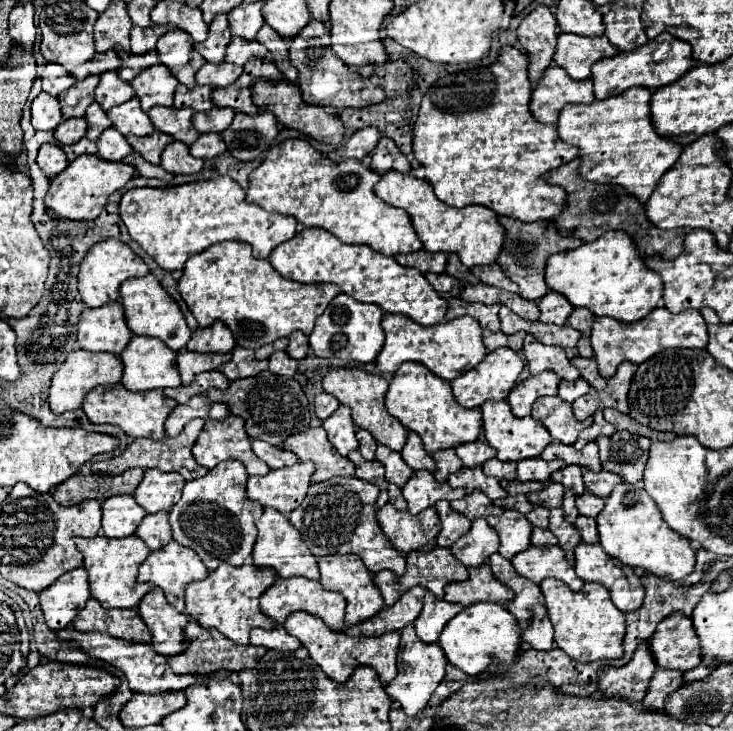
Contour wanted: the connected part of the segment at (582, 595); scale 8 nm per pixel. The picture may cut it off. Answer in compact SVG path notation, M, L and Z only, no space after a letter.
M546 578L540 588L546 598L548 618L554 626L554 642L560 650L578 662L622 658L624 614L618 612L618 608L612 604L610 594L606 588L602 588L602 584L584 584L580 592L572 592L560 580Z

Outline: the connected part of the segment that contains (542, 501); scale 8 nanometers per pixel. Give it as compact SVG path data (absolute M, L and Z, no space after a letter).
M550 482L540 492L528 494L528 500L532 504L544 506L544 508L558 508L558 506L562 506L562 498L564 498L564 488L562 488L562 484L554 484L554 482Z

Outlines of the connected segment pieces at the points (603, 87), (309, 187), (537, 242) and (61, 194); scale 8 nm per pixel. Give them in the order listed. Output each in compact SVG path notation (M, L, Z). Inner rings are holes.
M662 34L656 40L650 40L648 44L640 46L636 50L618 52L612 60L600 60L598 64L594 64L590 78L594 82L596 100L606 100L610 96L622 94L624 90L628 90L632 86L642 86L642 88L648 88L648 90L668 86L674 80L678 80L680 76L684 76L692 66L694 66L694 60L690 58L690 44L686 44L684 40L678 40L678 38L670 36L670 34ZM662 44L668 44L668 52L662 56L662 62L656 62L654 52Z
M284 140L250 174L246 200L266 212L294 216L308 228L324 228L344 244L366 244L386 256L420 250L422 246L418 244L418 236L414 236L408 212L384 204L374 194L378 180L380 176L358 160L338 164L324 158L306 140Z
M498 216L498 222L506 230L504 244L502 244L500 256L496 260L498 266L506 272L506 276L512 282L516 282L520 286L518 294L524 300L540 300L548 292L548 286L544 282L544 266L546 266L546 260L552 254L560 252L560 250L578 248L582 244L582 240L572 238L572 236L560 236L550 220L540 220L540 222L534 222L534 224L526 224L526 222L508 218L508 216Z
M82 154L74 162L70 162L58 176L50 180L50 190L44 198L46 206L54 210L56 218L68 218L68 220L94 220L108 196L122 188L130 178L134 176L134 166L124 162L106 162L98 156Z

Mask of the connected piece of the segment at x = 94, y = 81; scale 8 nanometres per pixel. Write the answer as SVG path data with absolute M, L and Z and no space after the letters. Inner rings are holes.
M88 76L58 96L64 118L82 118L86 114L86 108L94 102L94 88L98 86L98 80L98 76Z

